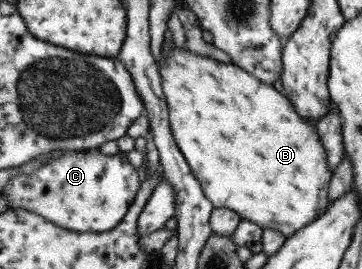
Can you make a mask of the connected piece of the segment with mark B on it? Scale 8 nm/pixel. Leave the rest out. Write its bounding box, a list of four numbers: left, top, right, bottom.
[159,45,334,237]

